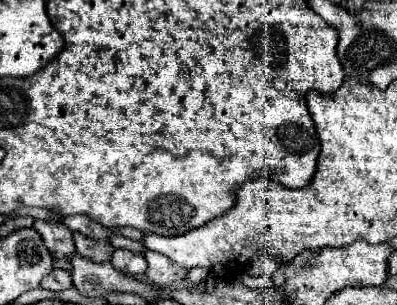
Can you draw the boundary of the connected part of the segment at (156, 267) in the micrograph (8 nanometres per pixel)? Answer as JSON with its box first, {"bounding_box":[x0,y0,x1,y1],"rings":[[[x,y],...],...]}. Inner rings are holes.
{"bounding_box":[145,252,187,286],"rings":[[[145,252],[145,260],[149,264],[147,268],[147,278],[151,284],[155,286],[173,286],[177,282],[181,282],[187,274],[187,268],[181,268],[177,264],[173,264],[167,256],[159,254],[159,252]]]}

